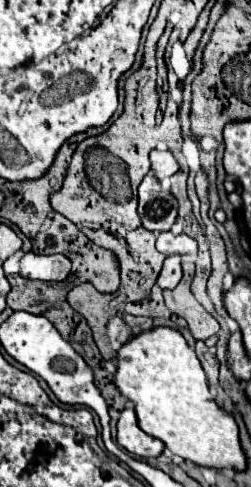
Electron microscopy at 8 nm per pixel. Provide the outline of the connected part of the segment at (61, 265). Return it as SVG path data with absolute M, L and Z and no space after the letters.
M28 251L20 259L20 275L38 281L64 281L70 273L70 259L66 255L44 255Z

